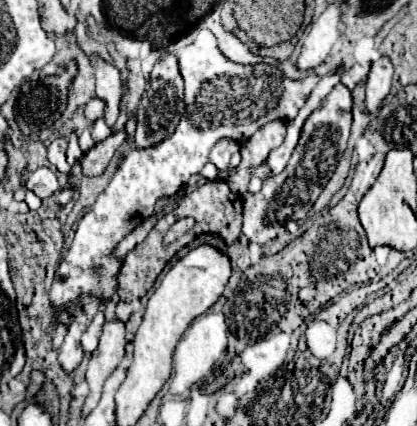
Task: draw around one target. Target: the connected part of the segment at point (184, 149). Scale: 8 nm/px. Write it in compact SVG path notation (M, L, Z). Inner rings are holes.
M199 31L195 43L185 47L179 55L179 67L185 81L185 111L173 135L161 143L145 149L133 149L111 183L103 189L95 205L83 215L75 231L73 243L63 257L53 287L49 291L51 307L57 323L71 325L75 311L81 309L81 297L93 295L99 303L111 301L117 293L117 277L123 259L113 255L117 243L129 235L139 223L153 215L157 199L173 195L181 183L197 175L209 161L209 153L219 139L233 139L245 143L269 121L291 121L319 83L317 75L303 81L287 79L271 65L237 65L227 61L217 49L217 39L211 31Z

